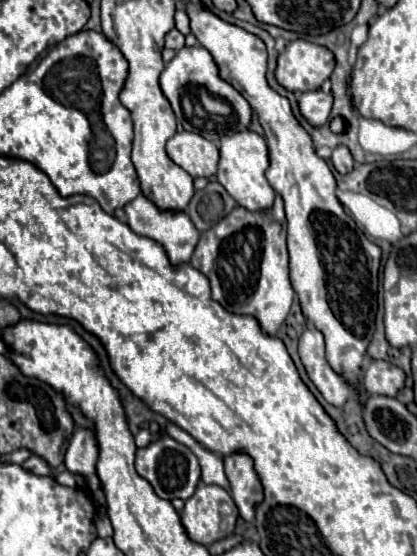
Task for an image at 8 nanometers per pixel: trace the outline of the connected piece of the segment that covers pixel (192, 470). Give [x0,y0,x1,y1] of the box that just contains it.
[136,434,202,500]

